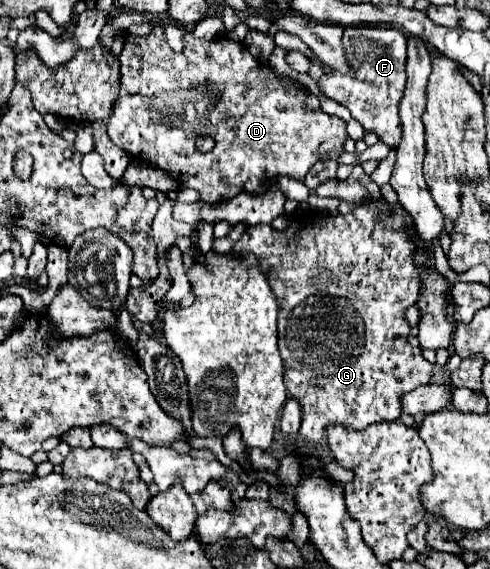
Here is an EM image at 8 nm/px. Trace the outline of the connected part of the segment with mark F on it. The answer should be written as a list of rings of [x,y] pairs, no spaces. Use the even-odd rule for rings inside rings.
[[[344,27],[342,35],[344,57],[350,69],[348,75],[340,71],[324,73],[318,79],[318,89],[324,97],[344,105],[352,117],[364,127],[364,131],[372,131],[378,135],[382,143],[396,149],[398,141],[402,141],[402,125],[398,117],[398,103],[406,85],[406,37],[398,29],[368,29],[368,27]]]

